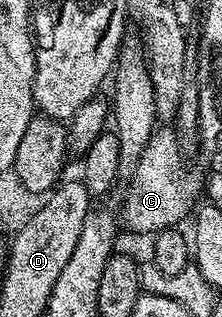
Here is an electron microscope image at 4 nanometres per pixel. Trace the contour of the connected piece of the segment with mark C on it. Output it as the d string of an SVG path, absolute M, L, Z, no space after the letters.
M156 130L149 145L145 145L145 153L141 153L141 161L137 161L137 169L126 184L127 196L123 199L121 219L127 222L131 231L158 233L174 228L187 214L190 216L200 202L199 183L194 173L187 168L188 160L180 136L174 130L171 131Z

